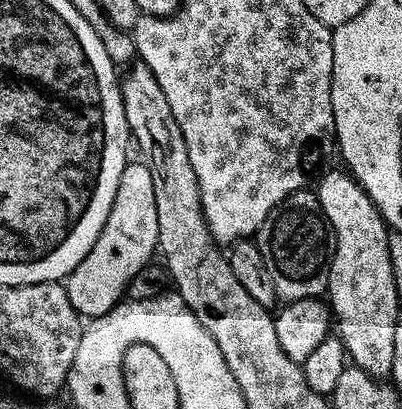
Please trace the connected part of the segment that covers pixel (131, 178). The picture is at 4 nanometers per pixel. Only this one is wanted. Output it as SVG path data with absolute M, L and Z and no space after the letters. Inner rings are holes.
M129 163L122 171L122 179L118 179L118 191L114 195L110 215L106 219L94 247L90 247L90 251L82 259L82 263L78 263L78 267L74 267L74 271L69 273L63 282L74 311L84 319L101 317L109 313L114 306L125 300L128 284L134 279L134 275L138 275L138 271L145 269L157 256L159 244L158 207L154 207L154 179L150 175L147 165Z

